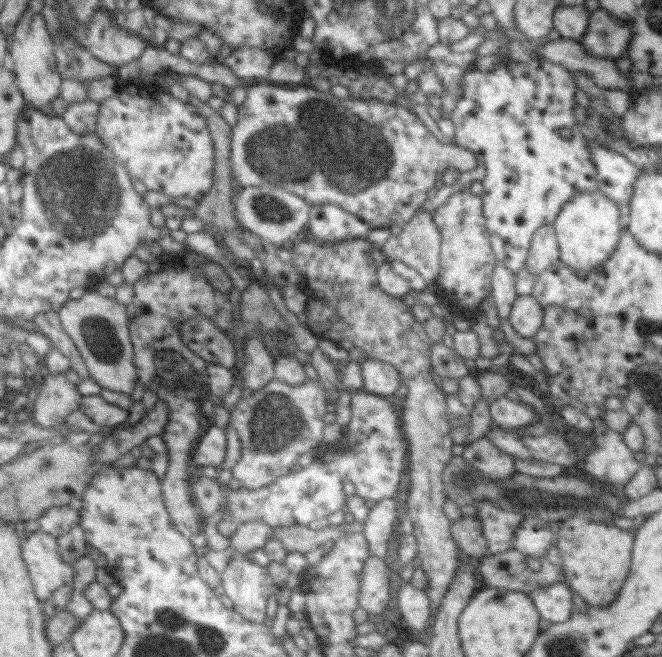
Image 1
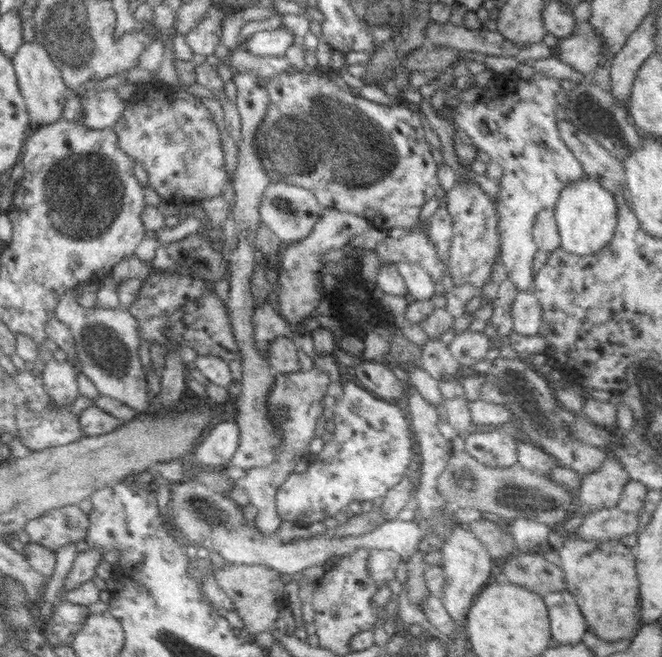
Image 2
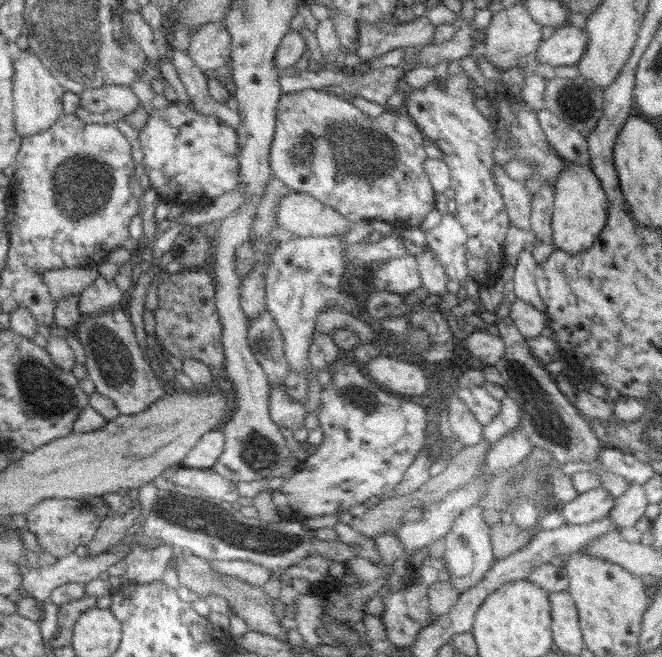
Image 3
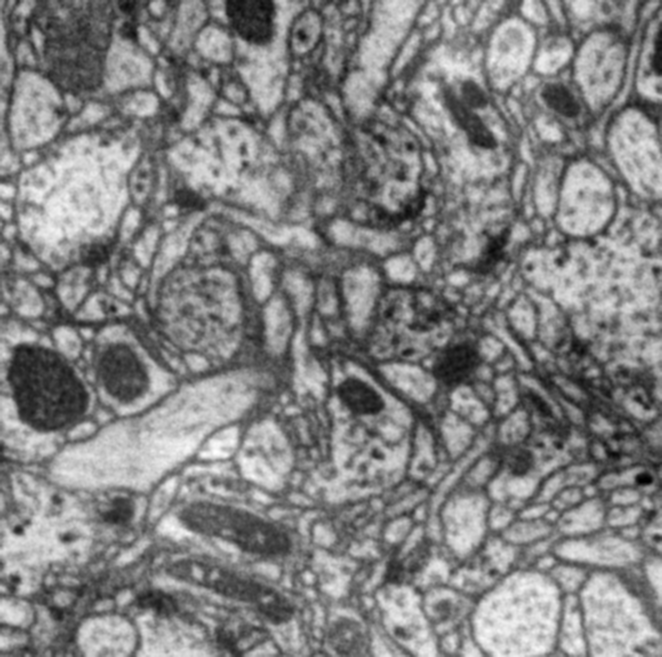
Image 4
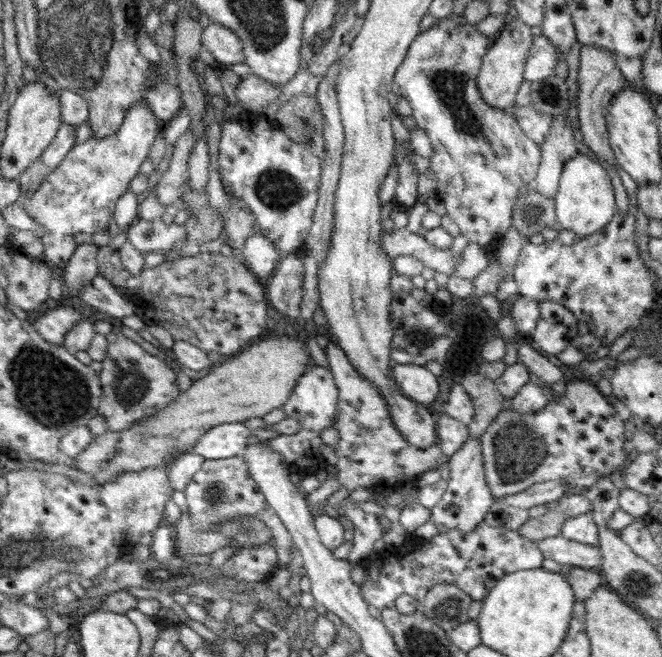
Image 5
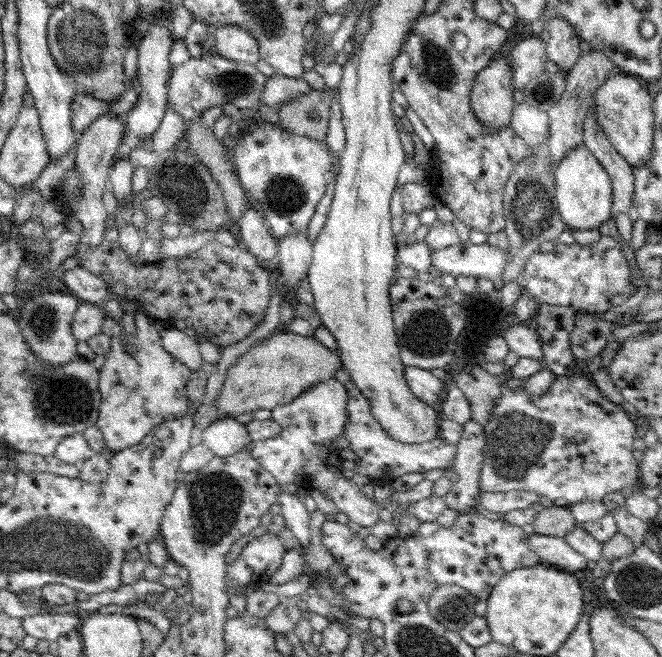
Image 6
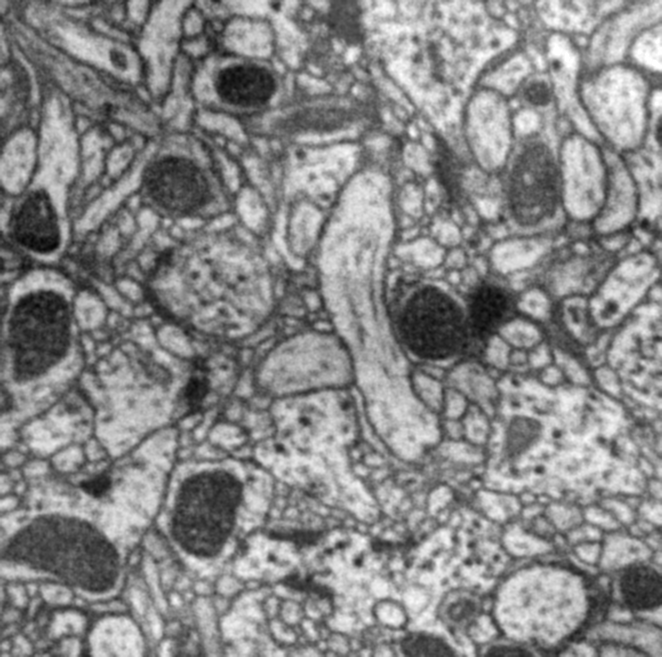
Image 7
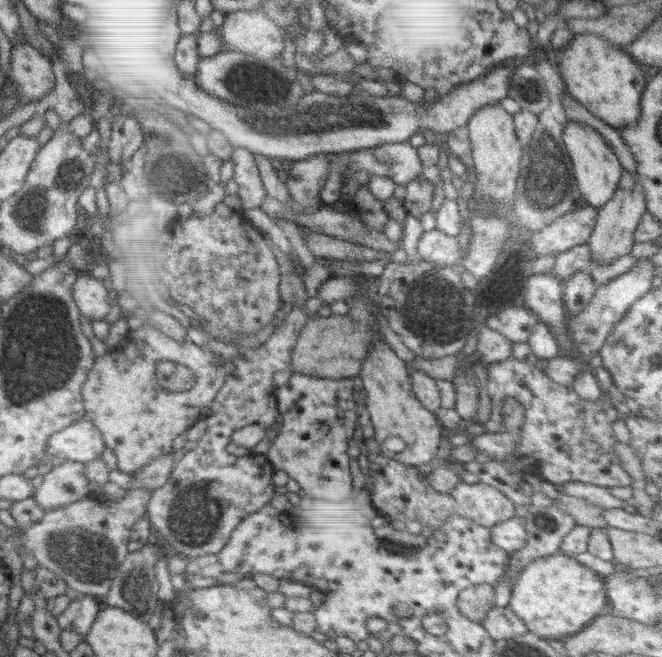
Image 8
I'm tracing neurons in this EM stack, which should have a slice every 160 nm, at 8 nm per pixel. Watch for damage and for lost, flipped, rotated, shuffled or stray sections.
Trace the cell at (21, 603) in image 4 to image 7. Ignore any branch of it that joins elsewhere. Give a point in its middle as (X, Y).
(63, 622)

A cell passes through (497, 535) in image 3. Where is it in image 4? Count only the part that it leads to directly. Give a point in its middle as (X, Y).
(522, 532)

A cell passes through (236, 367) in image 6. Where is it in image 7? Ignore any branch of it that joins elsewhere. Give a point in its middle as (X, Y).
(310, 360)

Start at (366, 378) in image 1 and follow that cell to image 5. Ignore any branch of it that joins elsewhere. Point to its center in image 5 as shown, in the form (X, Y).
(416, 382)

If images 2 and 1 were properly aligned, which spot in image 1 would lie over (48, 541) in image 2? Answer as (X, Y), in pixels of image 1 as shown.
(50, 541)

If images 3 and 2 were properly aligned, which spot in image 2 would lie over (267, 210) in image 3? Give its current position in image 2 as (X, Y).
(272, 210)

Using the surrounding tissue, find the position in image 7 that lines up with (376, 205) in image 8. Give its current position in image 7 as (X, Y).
(373, 209)

